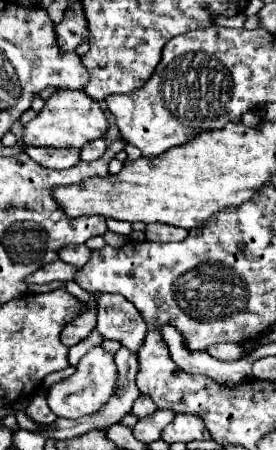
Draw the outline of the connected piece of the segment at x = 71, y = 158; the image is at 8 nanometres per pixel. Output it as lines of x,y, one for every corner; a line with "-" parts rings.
24,145
24,153
28,153
36,163
48,169
68,169
80,161
80,151
76,149
50,149
50,147
34,147

